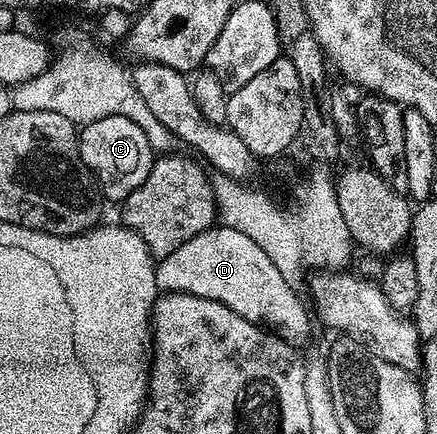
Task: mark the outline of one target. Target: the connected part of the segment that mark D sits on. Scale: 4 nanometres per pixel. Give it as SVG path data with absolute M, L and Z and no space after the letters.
M221 226L204 229L159 259L155 263L154 273L159 293L183 292L220 302L228 306L228 310L236 310L240 318L267 332L279 334L294 346L310 336L310 322L294 293L295 285L286 281L273 265L272 258L268 258L268 254L264 254L264 250L260 250L252 238L240 234L240 230Z

